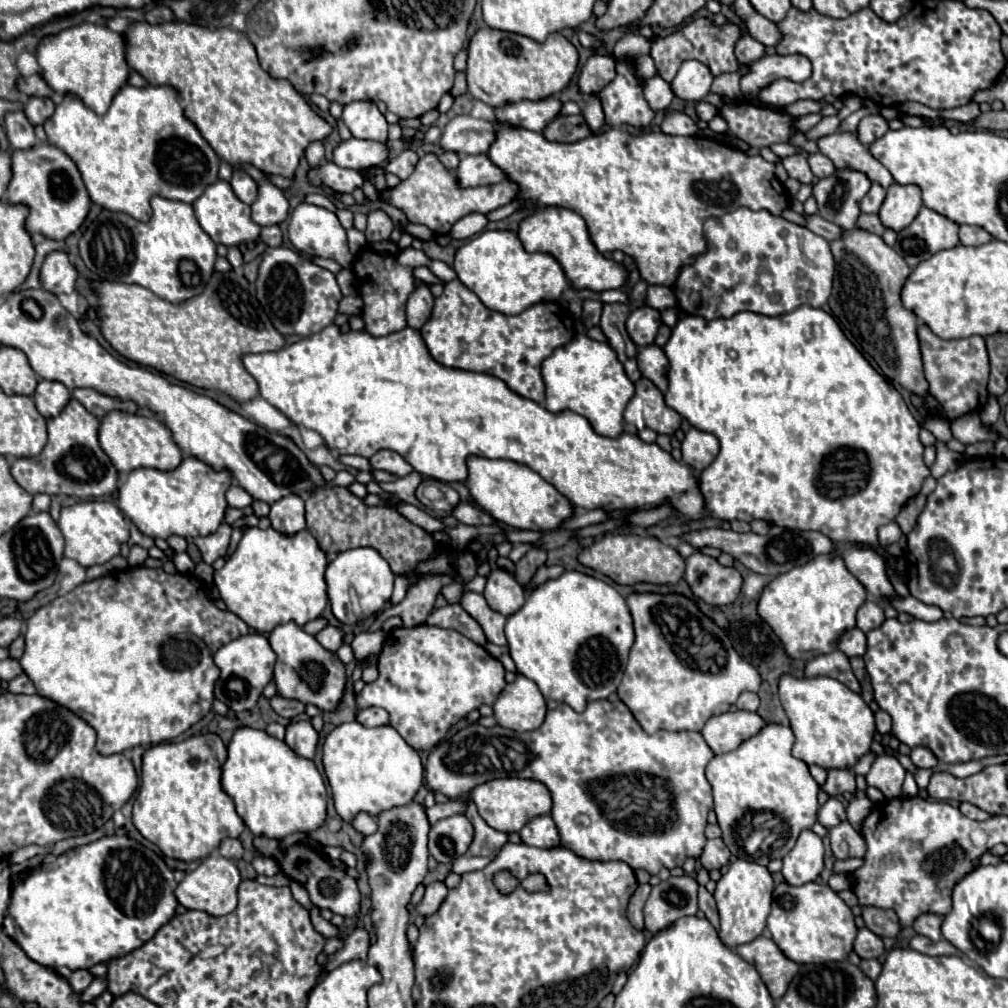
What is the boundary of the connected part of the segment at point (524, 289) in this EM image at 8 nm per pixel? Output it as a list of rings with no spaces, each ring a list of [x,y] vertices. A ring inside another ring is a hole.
[[[483,231],[475,235],[455,253],[453,269],[485,307],[503,315],[517,315],[541,301],[557,301],[569,287],[559,261],[549,253],[527,253],[513,231]]]

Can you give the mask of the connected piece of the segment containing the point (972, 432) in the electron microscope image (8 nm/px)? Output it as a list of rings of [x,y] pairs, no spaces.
[[[979,413],[977,415],[965,415],[965,419],[955,419],[951,423],[951,433],[955,439],[959,439],[965,445],[977,443],[977,441],[993,441],[997,439],[991,431],[981,427]]]

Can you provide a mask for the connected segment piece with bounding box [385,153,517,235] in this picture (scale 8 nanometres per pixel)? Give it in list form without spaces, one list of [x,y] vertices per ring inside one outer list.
[[[427,153],[419,159],[411,177],[401,181],[395,189],[385,189],[391,205],[399,207],[411,223],[421,223],[429,227],[435,235],[449,235],[455,221],[469,213],[491,213],[507,203],[511,203],[517,195],[517,183],[511,179],[503,179],[501,183],[487,187],[461,187],[459,179],[453,171],[445,169],[435,153]]]

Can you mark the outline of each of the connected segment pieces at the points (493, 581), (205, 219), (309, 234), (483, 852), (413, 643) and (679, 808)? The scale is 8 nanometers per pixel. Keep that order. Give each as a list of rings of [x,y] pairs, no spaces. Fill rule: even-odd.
[[[492,546],[488,552],[488,563],[491,567],[491,575],[485,585],[485,599],[491,609],[499,611],[501,615],[509,617],[515,611],[521,609],[525,603],[525,591],[523,587],[515,581],[515,577],[507,571],[503,571],[496,565],[499,557],[497,548]]]
[[[217,181],[213,187],[207,187],[205,193],[193,203],[195,215],[203,227],[203,231],[217,243],[217,245],[225,245],[225,247],[239,247],[241,243],[251,243],[255,239],[259,239],[261,227],[257,223],[253,223],[251,219],[251,209],[247,203],[239,201],[231,189],[231,185],[227,181]]]
[[[299,203],[297,209],[291,213],[289,241],[293,243],[295,249],[299,249],[299,253],[309,253],[309,255],[317,255],[317,257],[335,259],[341,267],[349,267],[353,263],[353,255],[347,249],[345,229],[341,227],[341,223],[339,223],[339,219],[333,211],[327,211],[323,207],[309,205],[309,203]]]
[[[467,799],[465,815],[473,823],[473,827],[475,827],[475,839],[473,839],[469,851],[453,861],[451,871],[457,873],[457,875],[463,875],[463,873],[469,873],[469,871],[477,871],[477,869],[487,867],[497,857],[497,853],[501,851],[501,847],[505,847],[505,843],[509,841],[509,835],[507,833],[501,833],[501,831],[491,829],[479,817],[477,807],[475,807],[475,803],[471,799]]]
[[[417,625],[413,629],[399,627],[387,633],[379,653],[377,669],[377,681],[363,687],[363,691],[357,695],[357,707],[383,707],[391,717],[391,725],[415,751],[431,751],[467,713],[479,709],[481,705],[493,705],[505,687],[505,669],[495,657],[491,657],[481,645],[473,643],[459,631],[433,625]]]
[[[601,699],[587,703],[581,715],[561,703],[557,709],[547,711],[539,729],[529,733],[517,733],[499,725],[491,729],[481,727],[479,723],[467,725],[429,753],[425,775],[429,787],[447,797],[459,797],[469,793],[475,785],[497,777],[535,779],[551,791],[551,817],[557,823],[563,847],[583,859],[625,861],[631,869],[645,869],[651,875],[659,875],[661,867],[681,867],[687,857],[697,859],[703,851],[707,841],[707,813],[713,809],[713,795],[711,785],[705,779],[705,767],[713,757],[715,753],[701,733],[665,729],[645,733],[623,701],[611,703],[609,699]],[[517,753],[527,753],[531,761],[525,767],[519,765]]]

